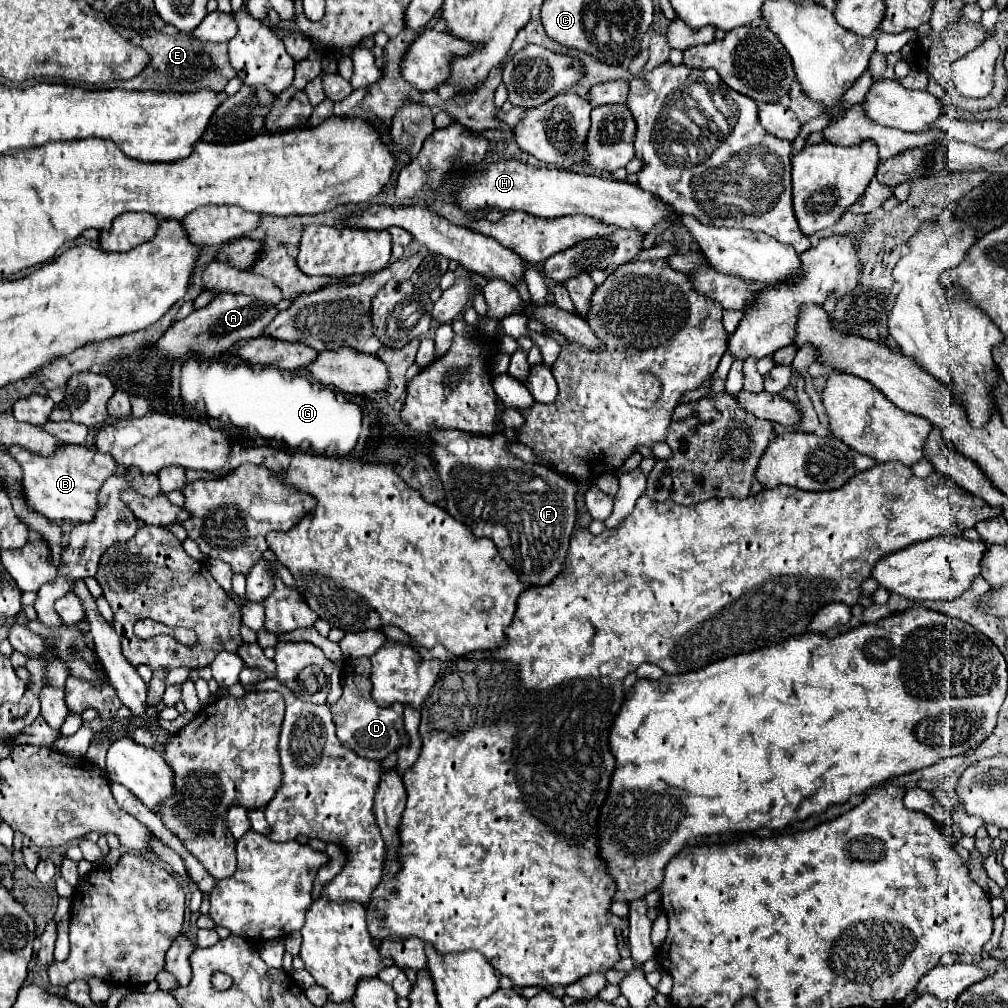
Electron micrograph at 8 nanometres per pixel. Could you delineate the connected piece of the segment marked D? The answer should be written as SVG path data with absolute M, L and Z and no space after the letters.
M346 659L346 677L344 677L344 693L342 697L330 705L332 719L336 723L336 737L346 747L358 753L360 757L382 761L386 755L402 745L408 745L408 733L404 731L402 709L404 705L394 703L388 707L378 705L372 699L372 683L370 683L370 659Z

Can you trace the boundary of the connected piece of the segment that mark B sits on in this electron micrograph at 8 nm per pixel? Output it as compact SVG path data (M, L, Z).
M66 445L58 449L54 457L44 457L24 447L10 447L10 453L16 457L24 471L22 487L28 507L42 513L50 521L90 523L98 511L98 493L102 483L112 475L124 475L128 471L116 467L112 455L88 449L84 445Z

